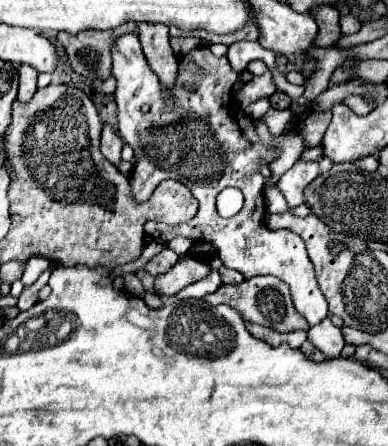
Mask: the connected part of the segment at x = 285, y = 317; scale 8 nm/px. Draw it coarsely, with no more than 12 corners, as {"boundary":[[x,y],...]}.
{"boundary":[[273,275],[221,285],[205,301],[227,303],[279,333],[309,329],[289,287]]}

